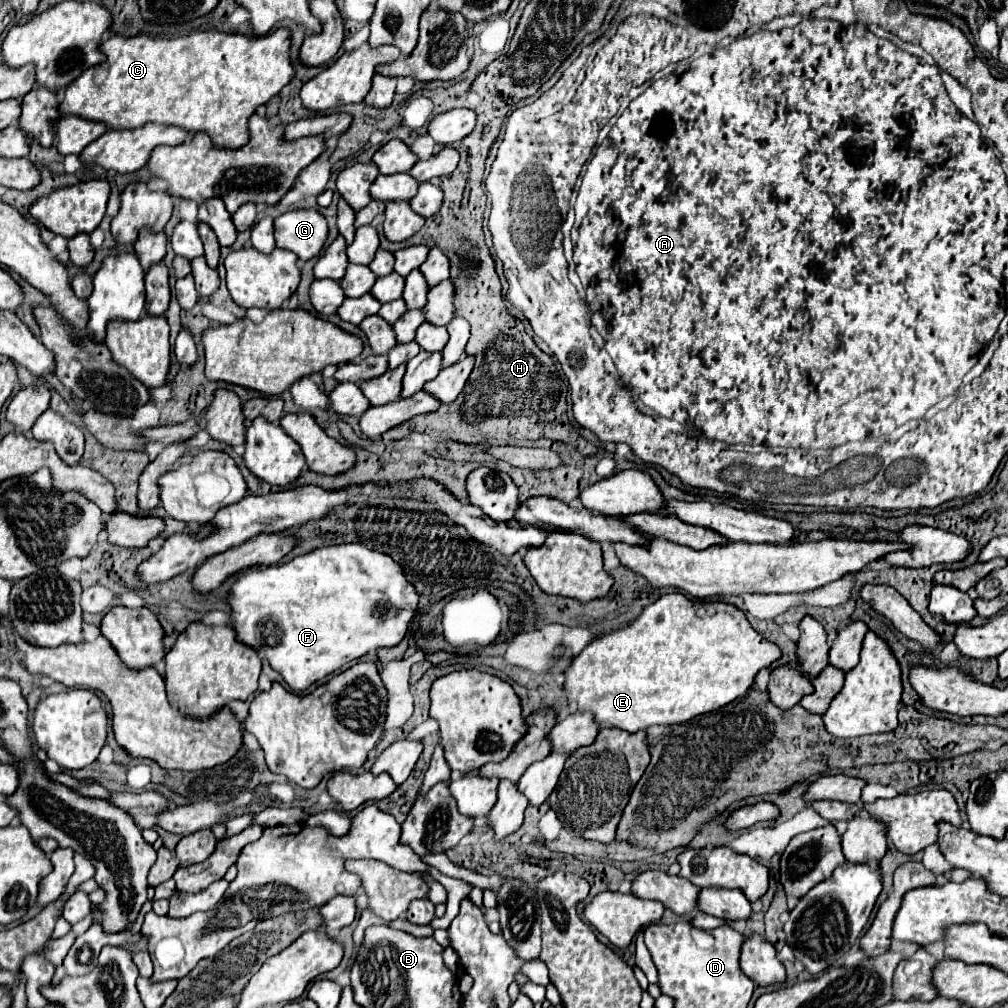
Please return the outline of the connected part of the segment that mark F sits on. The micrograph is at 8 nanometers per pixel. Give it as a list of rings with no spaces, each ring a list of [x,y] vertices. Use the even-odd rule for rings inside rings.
[[[339,544],[317,548],[283,566],[247,570],[233,584],[229,602],[233,606],[233,628],[237,640],[261,652],[269,664],[281,672],[291,690],[301,692],[323,676],[361,658],[369,650],[399,644],[417,612],[419,594],[413,584],[405,580],[401,564],[389,554],[369,550],[361,544]]]

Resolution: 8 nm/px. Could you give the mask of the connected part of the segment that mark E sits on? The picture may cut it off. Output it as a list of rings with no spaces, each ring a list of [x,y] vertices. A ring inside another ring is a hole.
[[[671,592],[671,594],[665,594],[661,596],[655,604],[647,606],[641,616],[631,622],[629,626],[625,628],[619,628],[615,632],[609,632],[609,634],[603,634],[601,638],[595,638],[591,644],[587,644],[583,648],[581,654],[573,656],[569,668],[565,670],[565,684],[563,684],[563,692],[567,696],[569,702],[575,702],[577,704],[577,710],[579,712],[593,712],[595,714],[595,720],[599,726],[613,726],[613,728],[621,728],[621,730],[627,730],[627,732],[637,732],[637,730],[645,730],[653,724],[663,724],[663,726],[669,726],[669,724],[681,724],[681,722],[689,722],[691,718],[699,716],[699,714],[705,714],[705,712],[713,712],[729,702],[733,702],[735,698],[743,696],[747,692],[747,688],[753,684],[755,680],[755,674],[761,670],[761,668],[767,668],[773,660],[777,660],[781,656],[781,650],[765,640],[757,630],[753,630],[753,626],[749,624],[747,616],[743,610],[739,610],[737,606],[733,604],[725,604],[725,602],[695,602],[695,600],[689,600],[687,596],[679,594],[679,592]]]

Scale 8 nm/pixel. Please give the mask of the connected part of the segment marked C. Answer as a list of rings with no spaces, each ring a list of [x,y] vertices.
[[[277,28],[273,34],[261,38],[247,38],[243,34],[225,34],[217,30],[195,32],[181,38],[166,38],[138,34],[133,38],[111,36],[101,42],[101,52],[107,54],[107,60],[101,66],[107,66],[105,80],[99,84],[93,80],[95,68],[87,68],[65,92],[65,100],[59,104],[59,112],[75,114],[85,120],[101,122],[111,130],[133,130],[145,126],[147,122],[171,124],[185,128],[187,132],[205,132],[211,136],[213,146],[217,148],[241,148],[249,142],[247,118],[255,112],[257,106],[265,104],[275,96],[293,76],[293,66],[289,62],[289,30]]]

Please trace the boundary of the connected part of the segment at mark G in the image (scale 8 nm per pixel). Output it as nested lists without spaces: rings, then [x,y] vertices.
[[[313,208],[289,210],[275,218],[277,248],[295,252],[299,260],[311,260],[319,256],[325,246],[327,232],[327,218]]]

